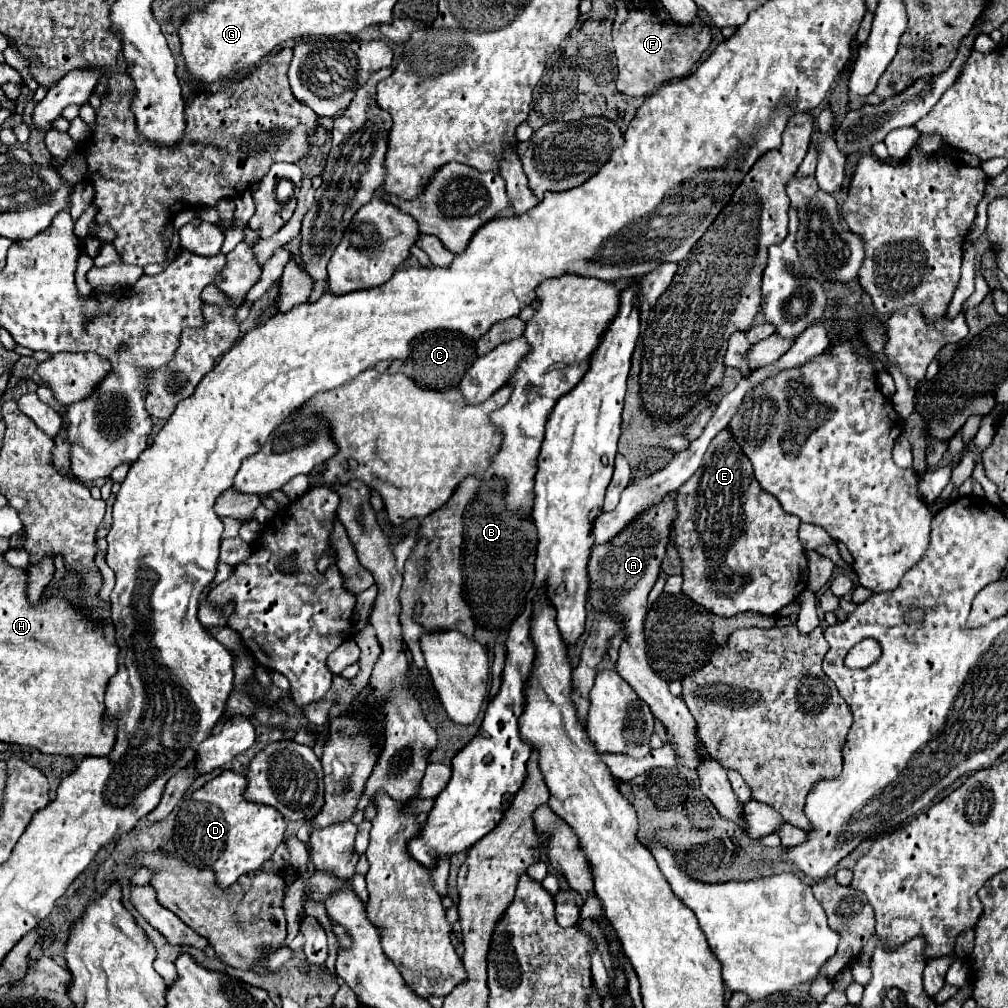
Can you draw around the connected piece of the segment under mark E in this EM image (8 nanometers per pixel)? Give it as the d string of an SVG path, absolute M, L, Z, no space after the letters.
M723 428L711 440L699 470L677 492L679 518L673 532L683 564L683 592L705 610L719 616L733 616L747 610L773 616L807 588L805 550L797 538L801 522L787 514L777 498L759 486L753 476L753 466L741 446L733 440L731 430Z

